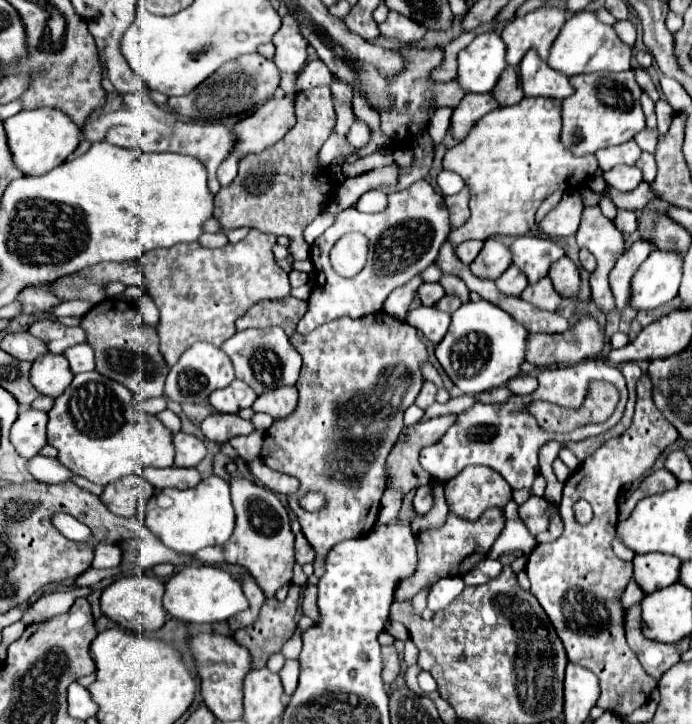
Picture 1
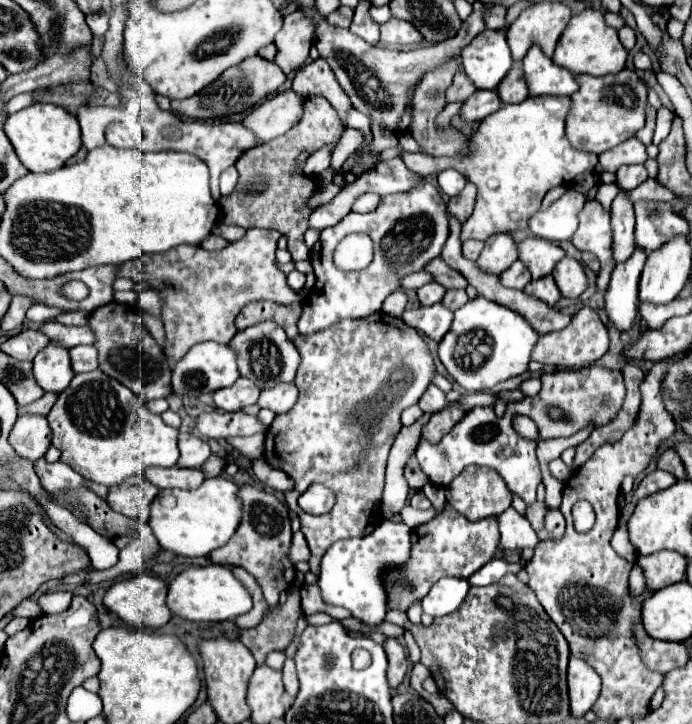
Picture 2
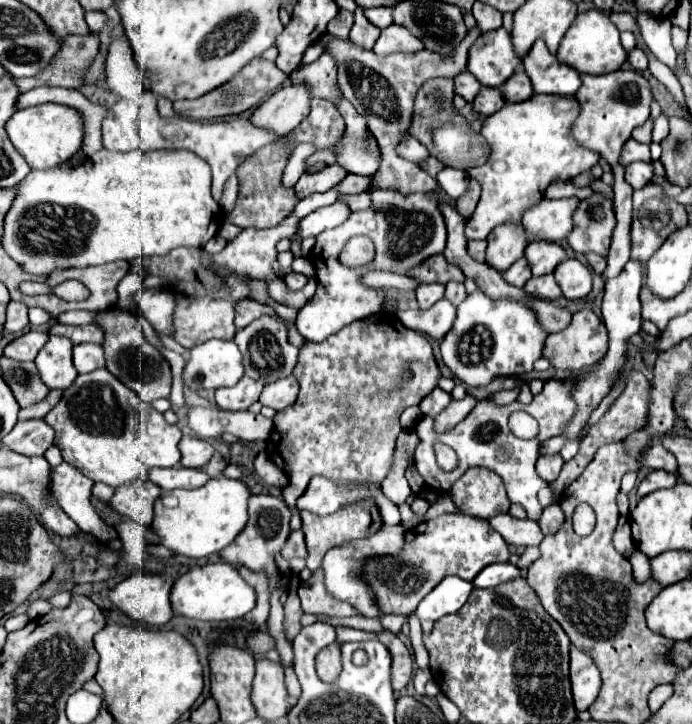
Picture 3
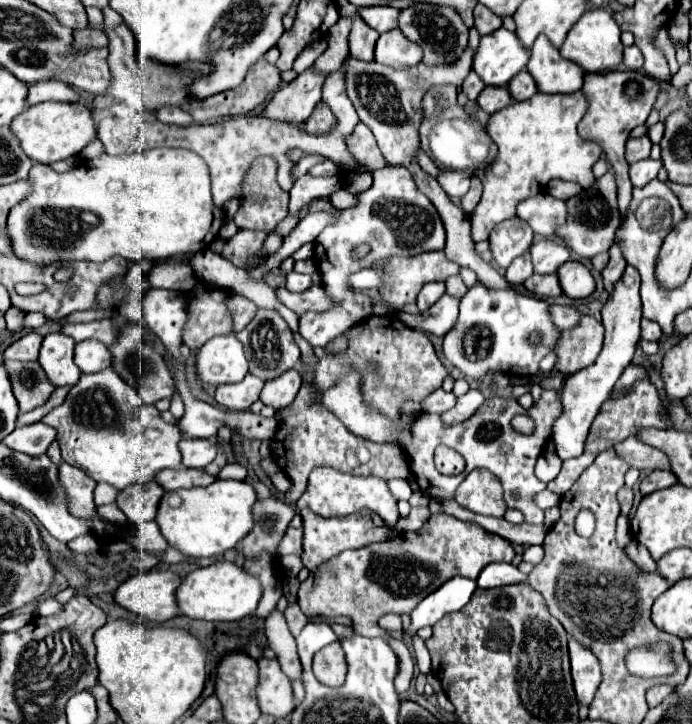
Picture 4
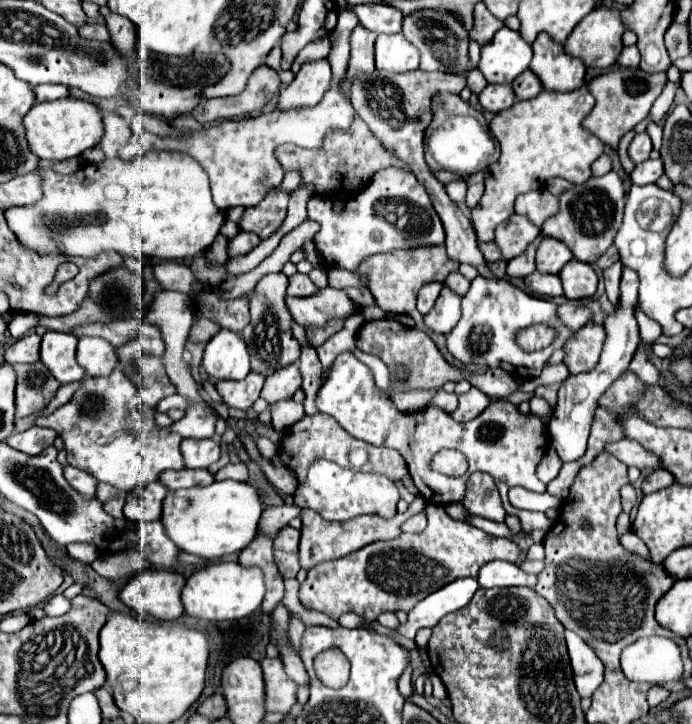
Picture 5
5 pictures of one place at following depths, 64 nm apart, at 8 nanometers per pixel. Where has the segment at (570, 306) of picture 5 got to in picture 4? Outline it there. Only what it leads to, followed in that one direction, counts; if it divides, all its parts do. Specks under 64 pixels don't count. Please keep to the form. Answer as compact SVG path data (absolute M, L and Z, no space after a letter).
M552 304L550 306L550 316L552 316L552 322L556 324L556 328L560 330L568 330L568 328L574 328L580 320L580 312L576 312L574 308L570 306L558 306L558 304Z

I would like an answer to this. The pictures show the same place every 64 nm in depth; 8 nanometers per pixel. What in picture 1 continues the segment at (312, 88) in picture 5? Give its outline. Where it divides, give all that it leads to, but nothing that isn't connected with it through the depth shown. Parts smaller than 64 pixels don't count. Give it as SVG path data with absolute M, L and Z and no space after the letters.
M294 94L292 96L282 96L282 98L270 98L266 104L262 104L260 108L256 108L250 116L246 116L240 122L236 122L232 126L232 132L236 132L236 148L234 148L232 156L228 156L228 160L224 160L224 164L220 164L220 168L218 168L218 180L220 180L220 184L222 186L228 186L236 178L238 164L240 164L240 160L244 156L262 152L264 148L276 144L294 124L296 124L296 116L294 116Z

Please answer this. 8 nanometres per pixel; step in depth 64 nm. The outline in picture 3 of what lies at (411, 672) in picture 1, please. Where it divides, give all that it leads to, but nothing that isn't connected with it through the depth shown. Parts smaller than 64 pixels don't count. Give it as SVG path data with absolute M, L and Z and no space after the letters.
M416 668L414 672L414 688L418 694L424 694L424 684L430 680L430 670L428 668Z

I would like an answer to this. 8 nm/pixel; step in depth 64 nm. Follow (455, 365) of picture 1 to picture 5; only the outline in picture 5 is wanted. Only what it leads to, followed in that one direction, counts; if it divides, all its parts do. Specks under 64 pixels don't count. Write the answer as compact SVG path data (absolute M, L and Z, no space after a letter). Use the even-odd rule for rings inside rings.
M478 275L472 280L472 286L466 296L462 296L462 318L446 336L446 348L464 366L504 368L516 378L530 380L540 376L550 354L562 348L572 334L574 332L560 322L554 302L534 298L512 286L508 280L486 280ZM538 322L548 322L548 326L556 330L556 338L548 348L526 352L516 344L516 334Z

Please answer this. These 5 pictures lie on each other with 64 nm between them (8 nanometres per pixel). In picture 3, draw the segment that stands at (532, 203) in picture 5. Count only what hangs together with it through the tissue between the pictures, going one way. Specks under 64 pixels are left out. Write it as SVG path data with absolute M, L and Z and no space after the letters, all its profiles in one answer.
M560 198L560 200L542 200L538 206L526 210L522 224L526 232L540 240L562 242L568 232L572 232L572 212L580 204L580 198Z

